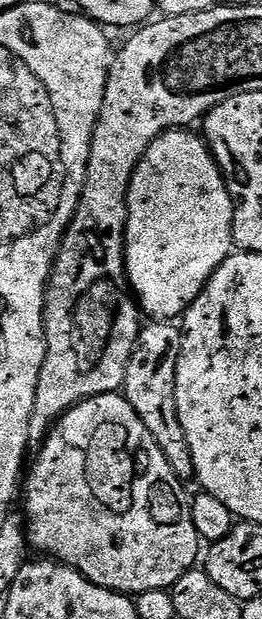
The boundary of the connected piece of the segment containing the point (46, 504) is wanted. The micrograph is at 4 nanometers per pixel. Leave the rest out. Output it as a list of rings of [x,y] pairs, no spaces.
[[[120,393],[104,394],[83,400],[77,406],[73,406],[69,411],[55,423],[45,441],[40,443],[37,459],[32,462],[27,470],[27,477],[23,482],[23,498],[25,494],[24,517],[27,519],[27,529],[29,532],[29,545],[34,551],[42,550],[42,555],[50,559],[62,562],[65,566],[75,568],[87,580],[91,580],[96,586],[102,586],[108,590],[114,590],[117,594],[126,596],[136,596],[143,592],[152,590],[169,590],[187,571],[194,569],[198,565],[199,555],[203,550],[203,543],[199,535],[195,532],[195,524],[191,524],[191,501],[190,495],[185,495],[186,483],[175,476],[171,464],[167,464],[167,456],[155,444],[151,432],[135,416],[135,408]]]

